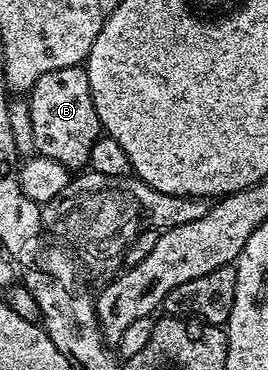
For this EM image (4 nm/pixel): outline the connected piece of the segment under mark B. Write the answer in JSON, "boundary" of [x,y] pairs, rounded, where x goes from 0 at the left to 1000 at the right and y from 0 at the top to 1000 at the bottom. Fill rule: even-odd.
{"boundary":[[[310,181],[187,189],[142,211],[119,235],[112,268],[112,330],[127,341],[127,403],[146,419],[187,427],[201,438],[231,438],[261,459],[313,459],[332,451],[336,405],[351,405],[351,384],[381,365],[366,297],[351,297],[351,276],[336,254],[328,197]]]}

